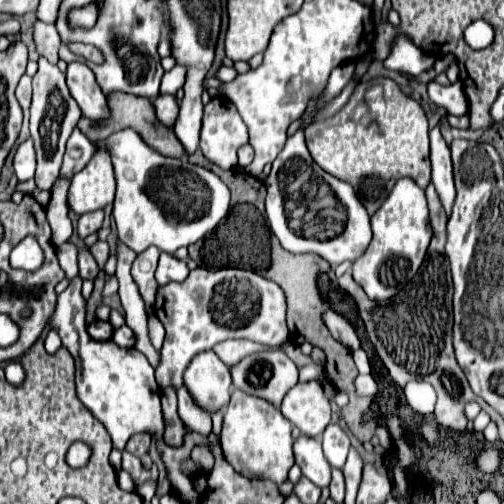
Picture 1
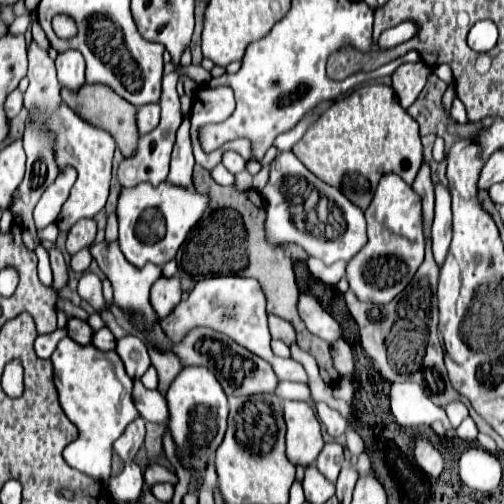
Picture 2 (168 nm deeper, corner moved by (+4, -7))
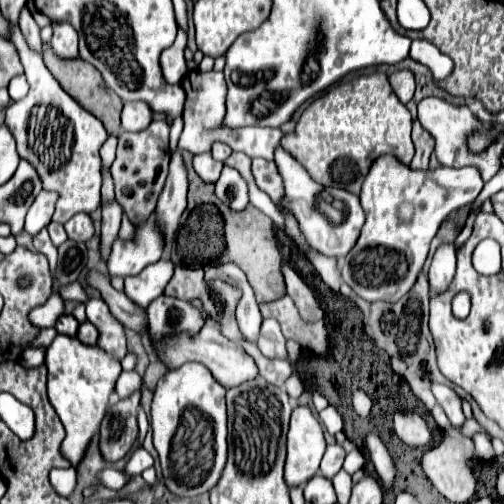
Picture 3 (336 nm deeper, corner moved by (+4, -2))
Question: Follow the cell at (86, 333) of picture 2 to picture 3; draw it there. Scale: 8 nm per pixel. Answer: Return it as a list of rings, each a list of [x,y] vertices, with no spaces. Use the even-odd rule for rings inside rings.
[[[64,314],[60,316],[60,320],[56,322],[56,330],[58,334],[66,334],[66,336],[76,336],[78,334],[78,320],[72,314]]]

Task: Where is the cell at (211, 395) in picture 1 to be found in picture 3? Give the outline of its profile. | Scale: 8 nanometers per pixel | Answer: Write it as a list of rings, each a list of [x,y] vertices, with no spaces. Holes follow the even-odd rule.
[[[186,362],[178,370],[166,372],[156,386],[152,400],[152,430],[154,446],[160,456],[164,484],[178,496],[198,496],[208,492],[220,478],[226,464],[226,390],[214,380],[210,370],[200,362]]]

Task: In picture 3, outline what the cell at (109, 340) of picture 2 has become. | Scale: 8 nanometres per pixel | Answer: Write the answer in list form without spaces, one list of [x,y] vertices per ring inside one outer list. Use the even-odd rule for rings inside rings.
[[[84,322],[84,324],[80,324],[76,338],[80,342],[84,342],[84,344],[96,346],[96,342],[98,342],[98,330],[96,330],[96,326],[92,322]]]

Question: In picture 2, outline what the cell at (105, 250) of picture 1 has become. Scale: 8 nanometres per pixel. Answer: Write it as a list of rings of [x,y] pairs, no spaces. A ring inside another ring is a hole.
[[[82,249],[82,251],[78,251],[78,253],[74,253],[74,255],[70,257],[68,267],[70,267],[74,273],[84,273],[84,271],[88,269],[90,261],[92,261],[90,251],[88,251],[88,249]]]

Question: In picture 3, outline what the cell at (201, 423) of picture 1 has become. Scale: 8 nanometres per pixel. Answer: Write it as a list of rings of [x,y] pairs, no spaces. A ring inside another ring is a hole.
[[[122,372],[116,382],[116,396],[126,398],[138,392],[140,388],[142,388],[142,378],[138,372]]]

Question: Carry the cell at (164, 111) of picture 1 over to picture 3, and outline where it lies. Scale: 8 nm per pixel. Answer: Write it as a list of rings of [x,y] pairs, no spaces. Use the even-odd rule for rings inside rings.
[[[126,102],[122,110],[122,130],[138,132],[150,126],[152,122],[152,110],[146,102]]]

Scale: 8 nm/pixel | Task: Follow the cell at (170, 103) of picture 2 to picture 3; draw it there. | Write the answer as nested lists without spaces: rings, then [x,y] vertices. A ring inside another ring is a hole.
[[[154,120],[146,130],[122,132],[118,138],[116,160],[110,172],[116,188],[116,202],[126,210],[134,226],[146,220],[150,212],[156,208],[162,182],[166,180],[166,174],[168,174],[168,162],[170,162],[168,136],[170,136],[170,124],[164,120]]]

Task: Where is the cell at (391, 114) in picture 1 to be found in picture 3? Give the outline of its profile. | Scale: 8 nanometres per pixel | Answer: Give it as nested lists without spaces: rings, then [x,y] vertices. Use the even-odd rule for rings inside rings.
[[[376,72],[336,84],[324,96],[316,98],[302,112],[296,130],[282,138],[282,148],[306,166],[312,178],[322,186],[360,194],[374,158],[394,154],[406,166],[410,164],[414,156],[410,130],[412,114],[396,98],[386,74]]]

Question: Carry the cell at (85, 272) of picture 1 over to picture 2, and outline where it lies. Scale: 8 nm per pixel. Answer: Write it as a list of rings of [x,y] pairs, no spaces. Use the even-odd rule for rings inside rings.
[[[86,271],[86,273],[80,277],[78,295],[80,295],[84,301],[88,301],[98,313],[102,313],[102,311],[108,309],[108,303],[106,303],[104,297],[102,297],[100,279],[98,279],[98,275],[94,275],[94,273],[88,273],[88,271]]]

